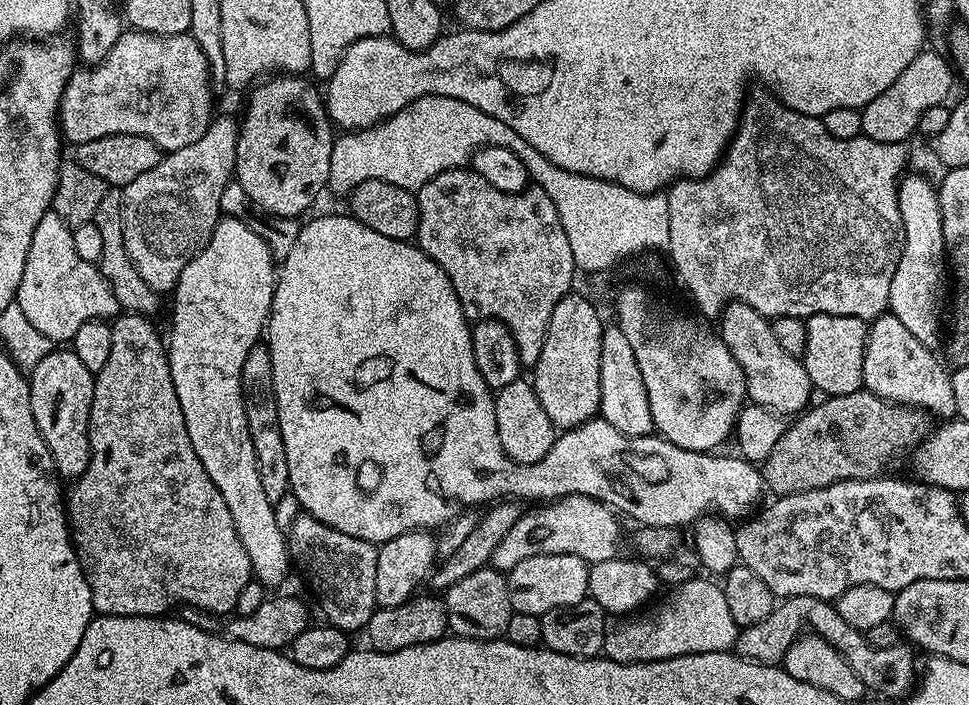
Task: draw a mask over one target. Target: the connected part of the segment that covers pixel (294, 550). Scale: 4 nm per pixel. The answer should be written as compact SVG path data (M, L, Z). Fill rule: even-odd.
M307 514L297 516L286 529L286 539L291 563L312 587L320 612L328 619L325 621L349 634L355 634L359 628L360 631L367 629L378 607L374 594L378 575L377 545L362 538L350 538L350 534L342 534L342 530L334 530Z

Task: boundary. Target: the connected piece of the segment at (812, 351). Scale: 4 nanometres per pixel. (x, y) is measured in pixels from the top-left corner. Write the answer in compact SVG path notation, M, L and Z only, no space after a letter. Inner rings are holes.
M814 314L804 320L806 342L804 343L804 369L810 374L810 382L817 393L825 397L854 394L864 388L862 362L866 358L868 324L862 318Z

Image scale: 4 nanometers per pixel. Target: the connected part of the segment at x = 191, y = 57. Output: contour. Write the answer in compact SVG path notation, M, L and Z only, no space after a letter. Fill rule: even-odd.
M124 30L118 42L114 42L114 50L106 54L102 63L73 71L60 99L58 127L63 139L67 143L69 140L72 146L114 134L134 134L150 138L150 142L157 144L165 153L182 150L182 146L198 142L198 138L206 134L208 125L212 123L212 91L214 85L208 72L206 54L202 54L202 48L188 32L155 36L149 32Z

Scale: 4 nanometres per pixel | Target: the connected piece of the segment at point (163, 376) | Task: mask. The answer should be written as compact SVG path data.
M121 314L111 321L110 358L106 358L106 366L95 373L94 398L90 406L90 422L88 437L90 438L90 462L82 475L77 476L72 488L66 492L66 515L72 537L72 546L76 557L84 571L86 582L90 586L92 607L101 616L159 616L167 613L167 608L195 608L201 614L217 614L216 612L235 613L238 596L242 588L253 579L250 558L246 558L246 550L238 538L238 530L234 530L234 518L230 518L230 506L226 506L226 498L218 494L218 486L210 482L210 474L202 466L198 454L194 454L194 446L190 442L190 434L186 434L186 418L182 418L182 406L178 402L178 394L174 390L174 378L170 378L168 365L168 349L165 341L156 333L153 321L146 316Z

